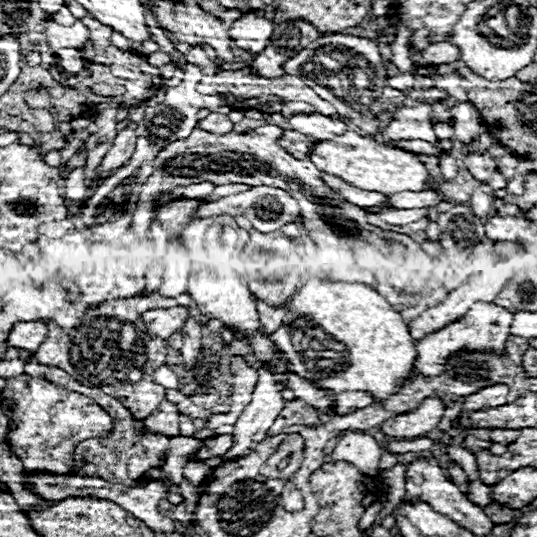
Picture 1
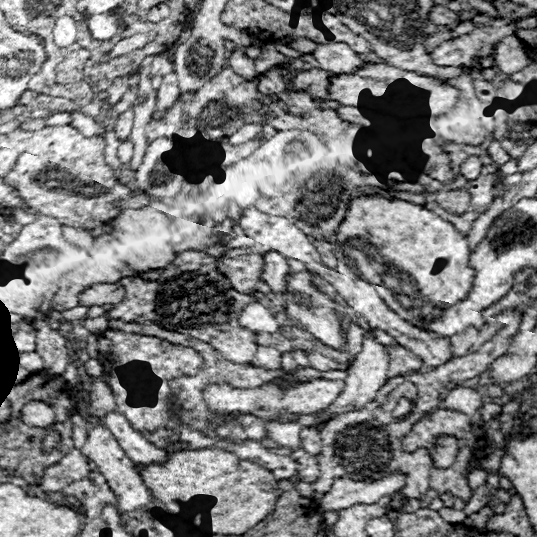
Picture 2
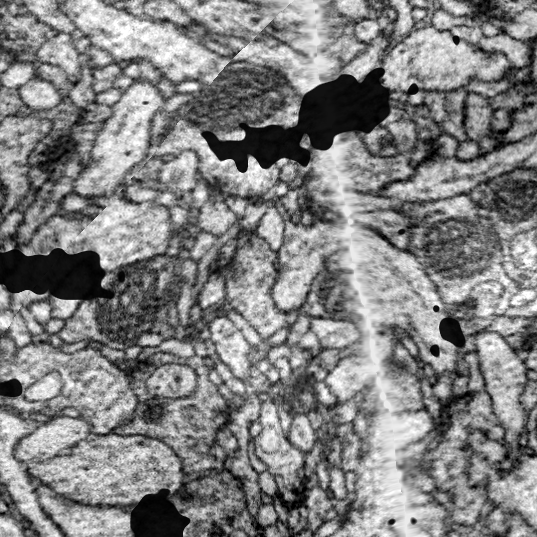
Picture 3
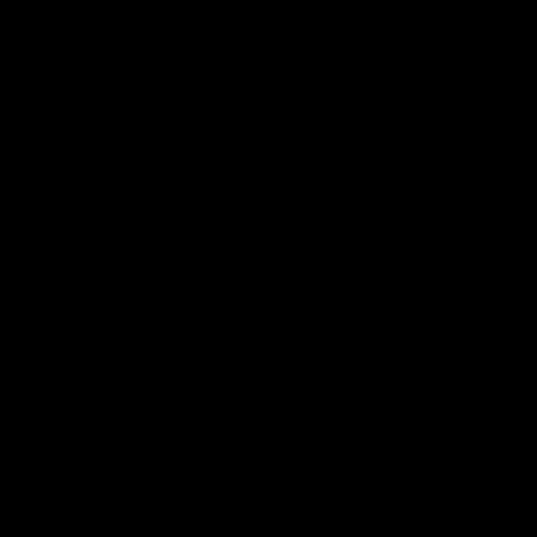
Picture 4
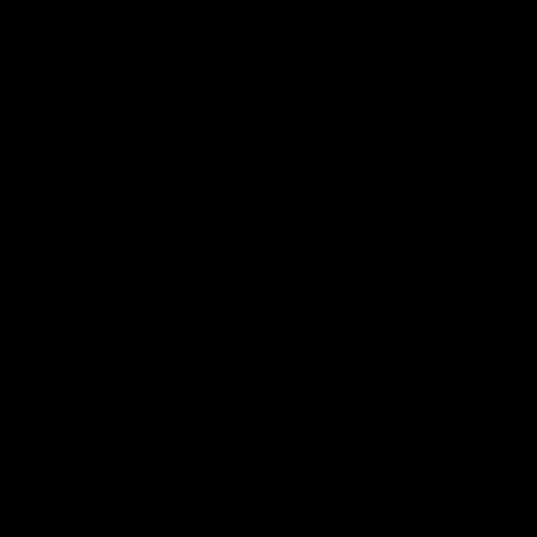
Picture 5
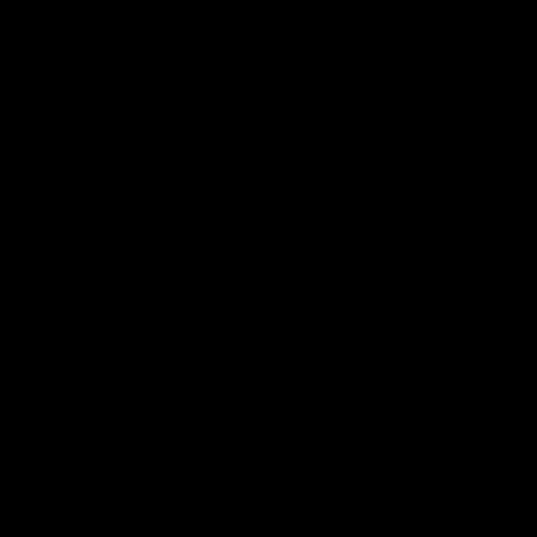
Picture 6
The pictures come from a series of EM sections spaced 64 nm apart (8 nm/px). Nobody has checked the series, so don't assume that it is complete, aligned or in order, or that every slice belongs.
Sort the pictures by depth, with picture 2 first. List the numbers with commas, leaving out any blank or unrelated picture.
2, 1, 3

